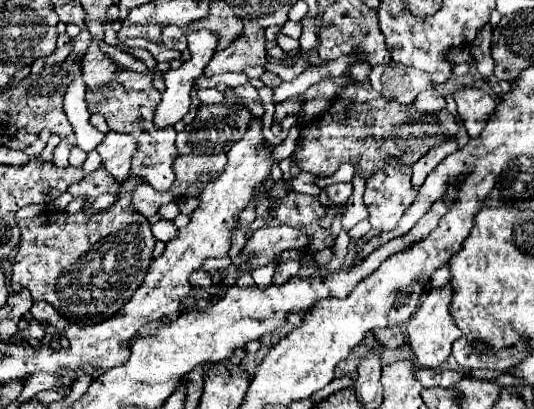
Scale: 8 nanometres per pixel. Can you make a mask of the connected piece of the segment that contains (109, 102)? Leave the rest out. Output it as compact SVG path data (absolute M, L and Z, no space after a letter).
M120 67L120 71L116 71L116 83L112 83L112 87L104 87L100 91L86 91L86 103L90 113L102 113L106 117L110 129L124 129L136 137L138 151L146 153L134 155L132 173L148 179L148 183L156 191L167 191L174 181L172 163L176 159L176 147L174 147L176 129L174 127L156 129L152 125L152 115L160 103L160 91L152 85L152 77L148 73L138 73Z

